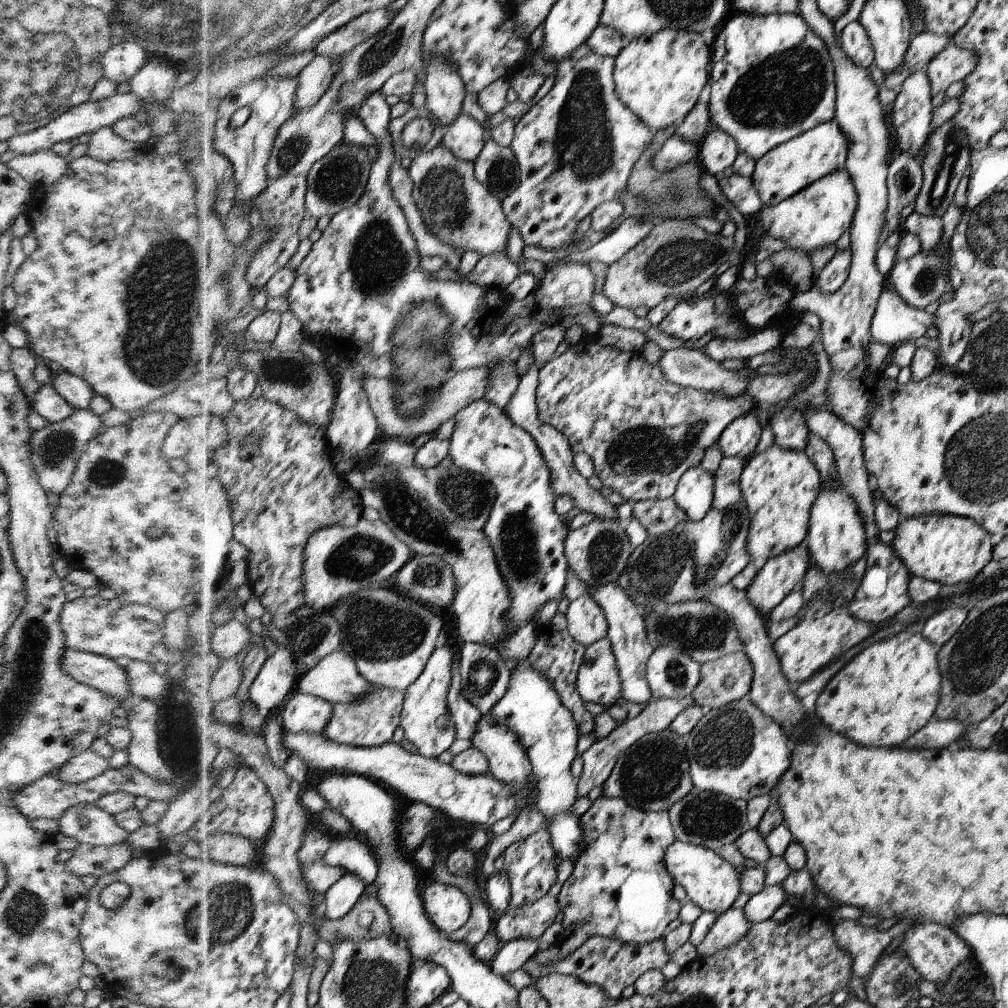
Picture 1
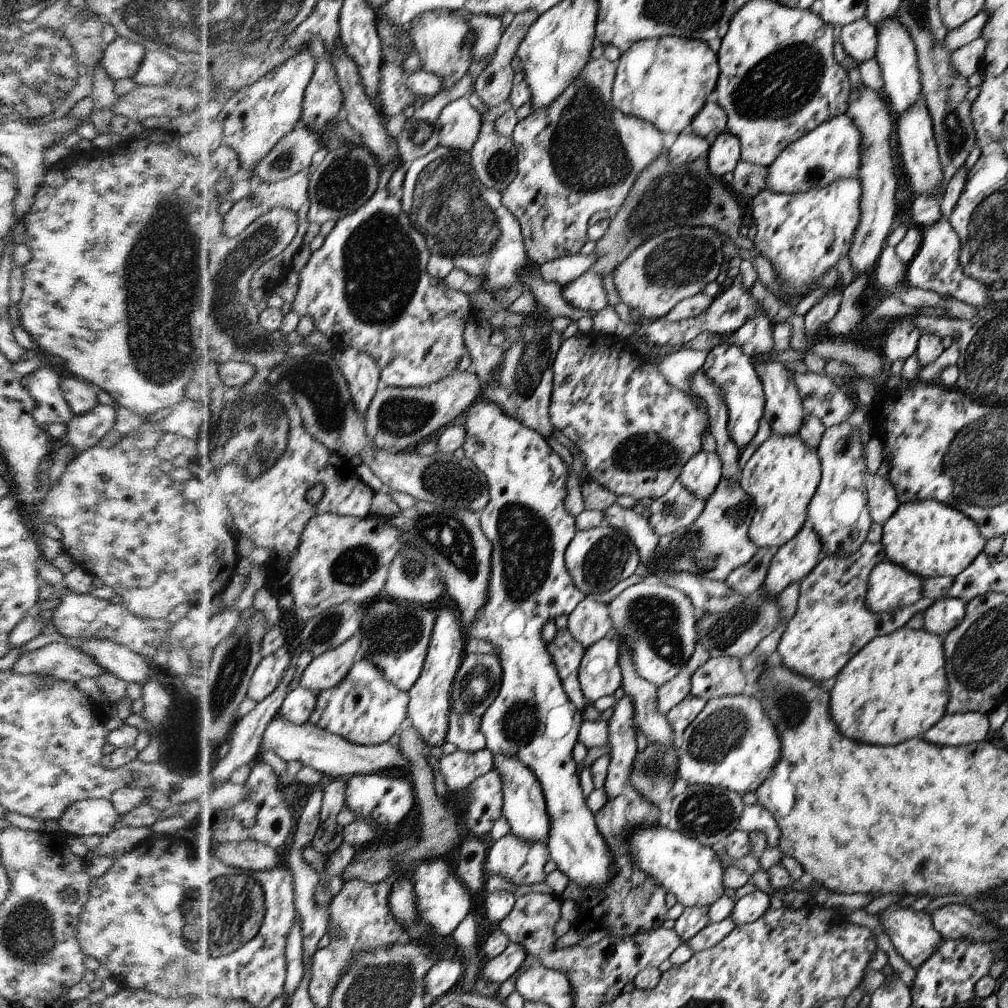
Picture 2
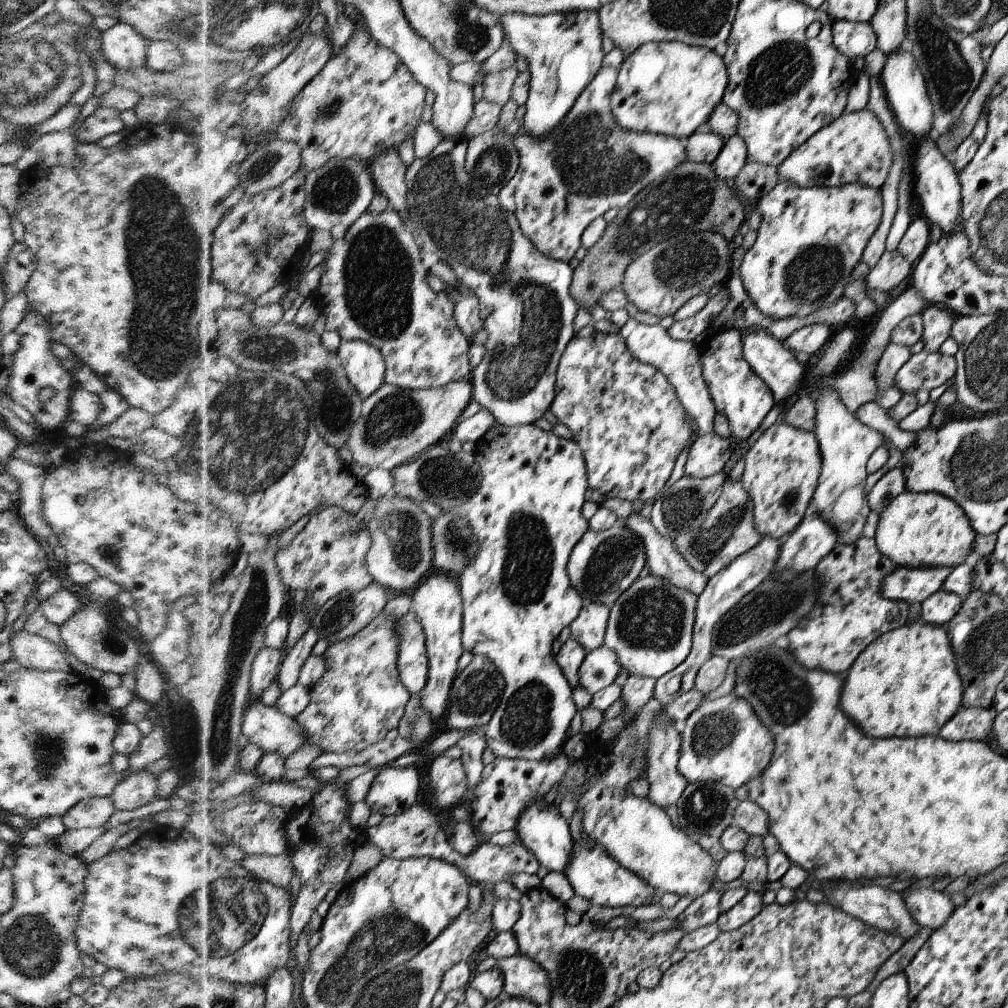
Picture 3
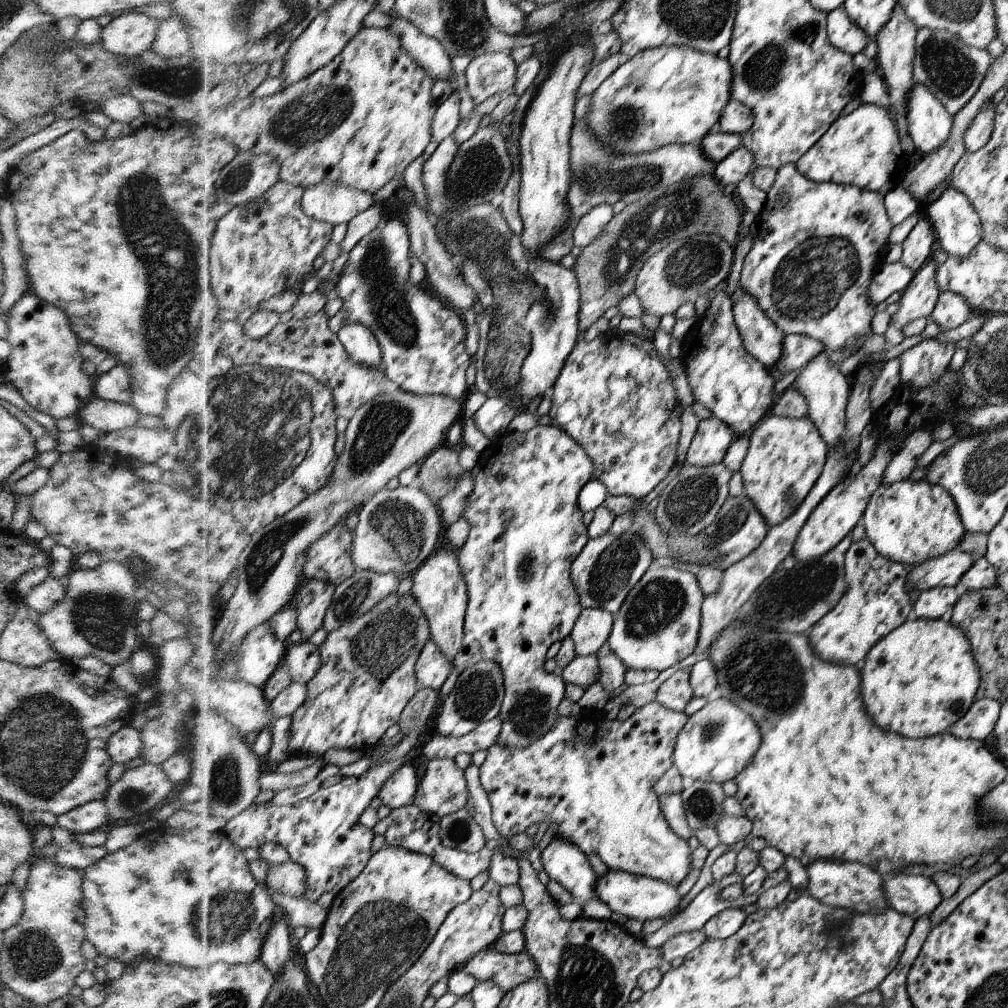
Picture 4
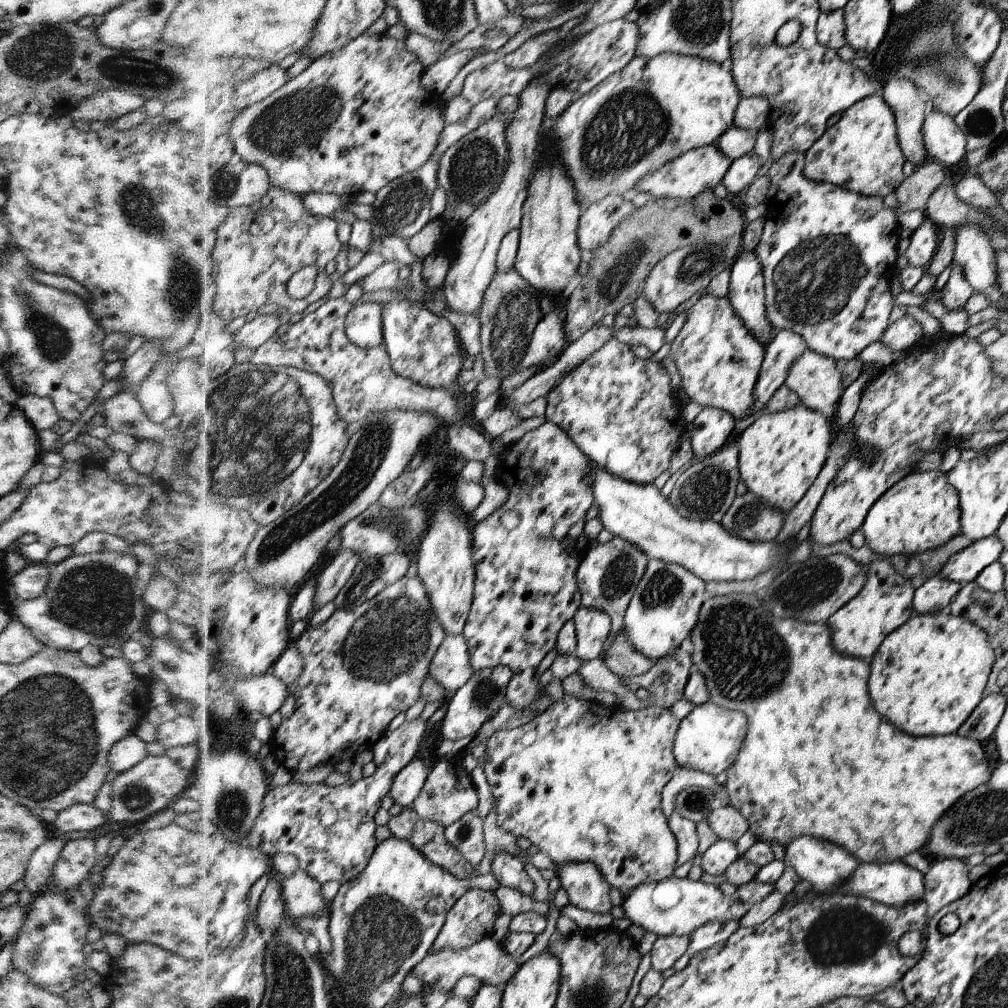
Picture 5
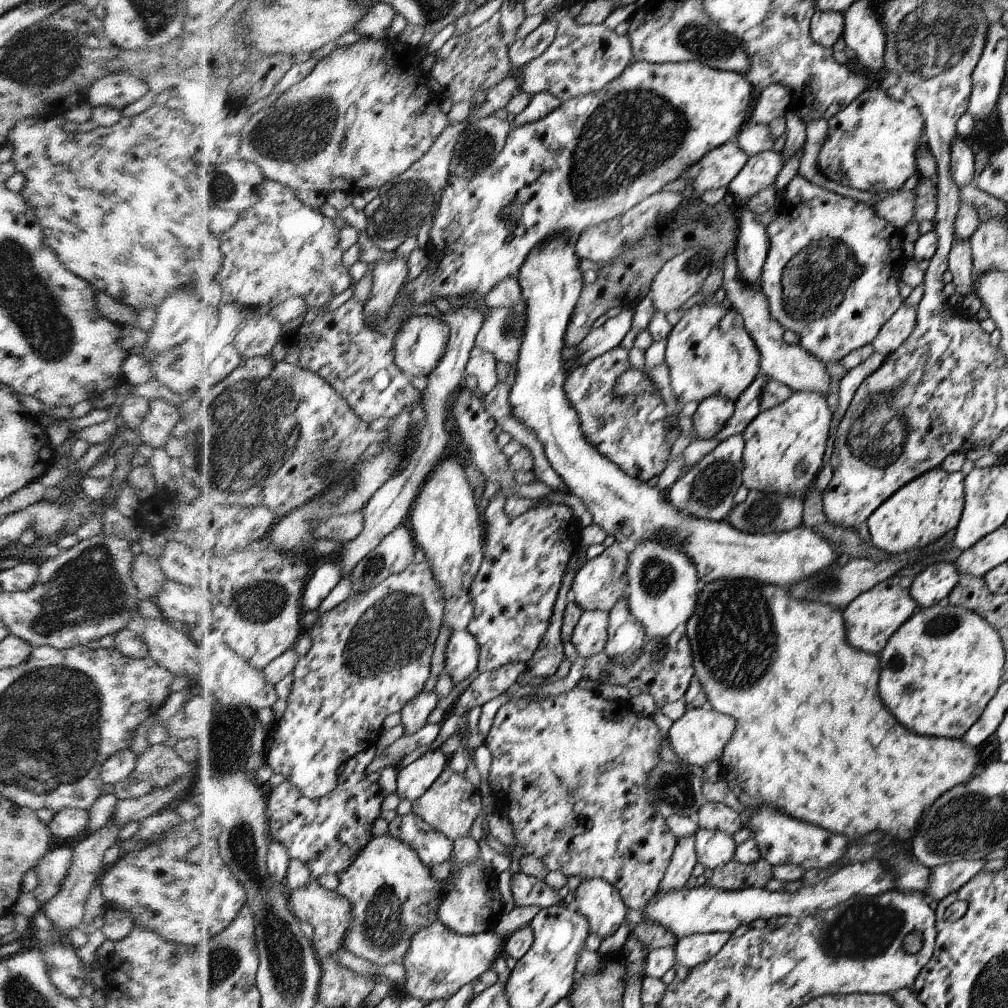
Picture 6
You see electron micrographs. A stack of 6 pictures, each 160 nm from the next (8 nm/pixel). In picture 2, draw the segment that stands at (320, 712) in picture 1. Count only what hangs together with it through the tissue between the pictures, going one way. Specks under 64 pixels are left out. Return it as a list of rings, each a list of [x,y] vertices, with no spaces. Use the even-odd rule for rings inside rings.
[[[301,684],[288,695],[283,704],[281,715],[299,725],[309,722],[317,709],[319,695]]]

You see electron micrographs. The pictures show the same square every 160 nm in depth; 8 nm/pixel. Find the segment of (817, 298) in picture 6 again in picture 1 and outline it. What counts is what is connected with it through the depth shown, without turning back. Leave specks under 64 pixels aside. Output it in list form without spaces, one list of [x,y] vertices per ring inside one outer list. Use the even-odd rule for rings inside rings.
[[[835,170],[818,181],[811,182],[806,189],[799,190],[786,201],[776,206],[764,206],[759,212],[760,222],[764,230],[772,238],[782,238],[792,249],[806,252],[820,249],[835,242],[855,218],[858,208],[858,194],[854,180],[848,171]]]

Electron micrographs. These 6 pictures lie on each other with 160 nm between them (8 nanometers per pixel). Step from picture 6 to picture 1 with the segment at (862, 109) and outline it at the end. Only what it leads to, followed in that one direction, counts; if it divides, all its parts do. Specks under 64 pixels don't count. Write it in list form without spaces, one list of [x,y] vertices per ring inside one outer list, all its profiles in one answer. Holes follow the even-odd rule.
[[[834,118],[770,150],[764,157],[755,161],[755,169],[750,179],[764,206],[776,206],[799,190],[806,189],[820,177],[844,169],[848,149],[846,135]]]

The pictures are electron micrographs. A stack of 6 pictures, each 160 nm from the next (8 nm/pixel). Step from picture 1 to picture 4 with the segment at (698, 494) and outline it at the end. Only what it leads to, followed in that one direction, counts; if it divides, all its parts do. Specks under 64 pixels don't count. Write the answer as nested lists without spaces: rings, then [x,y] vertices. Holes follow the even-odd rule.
[[[720,419],[701,420],[688,447],[686,462],[693,467],[709,467],[723,462],[735,437],[733,430]]]

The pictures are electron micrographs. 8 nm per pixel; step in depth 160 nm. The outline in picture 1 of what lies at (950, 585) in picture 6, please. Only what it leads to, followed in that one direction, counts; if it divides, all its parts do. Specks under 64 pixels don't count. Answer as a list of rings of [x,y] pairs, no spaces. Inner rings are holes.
[[[953,607],[926,620],[922,635],[936,649],[942,648],[966,624],[969,609]]]

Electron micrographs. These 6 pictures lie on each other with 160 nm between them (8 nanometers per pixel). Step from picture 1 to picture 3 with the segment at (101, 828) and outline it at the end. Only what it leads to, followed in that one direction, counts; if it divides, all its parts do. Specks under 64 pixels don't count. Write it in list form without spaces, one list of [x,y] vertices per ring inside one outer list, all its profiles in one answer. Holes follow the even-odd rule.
[[[88,797],[65,812],[61,820],[66,829],[98,828],[104,826],[114,812],[115,808],[110,797]]]

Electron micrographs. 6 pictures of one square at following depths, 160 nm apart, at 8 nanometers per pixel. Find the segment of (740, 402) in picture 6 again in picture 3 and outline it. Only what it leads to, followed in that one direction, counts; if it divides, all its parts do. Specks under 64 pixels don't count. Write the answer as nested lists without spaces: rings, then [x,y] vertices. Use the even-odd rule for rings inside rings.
[[[825,322],[808,324],[795,330],[785,342],[794,353],[806,352],[806,354],[812,355],[829,343],[832,329],[833,327]]]

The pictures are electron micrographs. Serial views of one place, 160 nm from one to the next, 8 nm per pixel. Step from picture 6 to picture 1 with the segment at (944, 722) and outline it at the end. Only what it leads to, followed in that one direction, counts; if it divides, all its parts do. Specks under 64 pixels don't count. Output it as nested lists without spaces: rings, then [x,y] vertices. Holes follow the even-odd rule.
[[[907,629],[900,631],[898,634],[892,635],[887,639],[875,642],[861,650],[858,655],[849,660],[842,669],[840,669],[829,681],[824,690],[819,694],[815,702],[815,718],[824,727],[830,726],[832,732],[836,734],[844,734],[846,738],[852,738],[852,742],[860,742],[860,746],[886,746],[886,748],[893,748],[900,746],[912,734],[918,733],[924,725],[935,714],[935,710],[939,704],[940,692],[942,692],[942,678],[939,670],[938,649],[933,646],[931,642],[923,637],[922,634],[910,634]]]

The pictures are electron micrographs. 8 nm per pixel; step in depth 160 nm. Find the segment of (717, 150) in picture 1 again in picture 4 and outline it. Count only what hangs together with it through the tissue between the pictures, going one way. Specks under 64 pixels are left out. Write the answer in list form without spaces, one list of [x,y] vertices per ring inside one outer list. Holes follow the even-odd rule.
[[[741,144],[715,166],[713,174],[725,187],[727,184],[737,185],[742,182],[753,168],[755,168],[755,157],[747,147]]]

